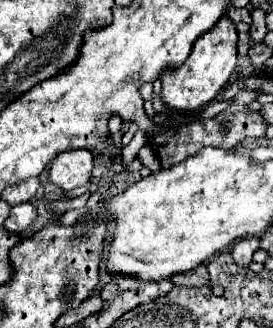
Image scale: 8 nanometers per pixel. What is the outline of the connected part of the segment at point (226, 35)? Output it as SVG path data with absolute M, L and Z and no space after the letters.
M223 16L215 28L205 32L191 50L191 56L175 68L175 72L163 72L161 82L163 82L163 92L161 92L161 102L169 106L171 110L197 110L205 104L209 104L229 82L237 68L237 32L235 24Z

